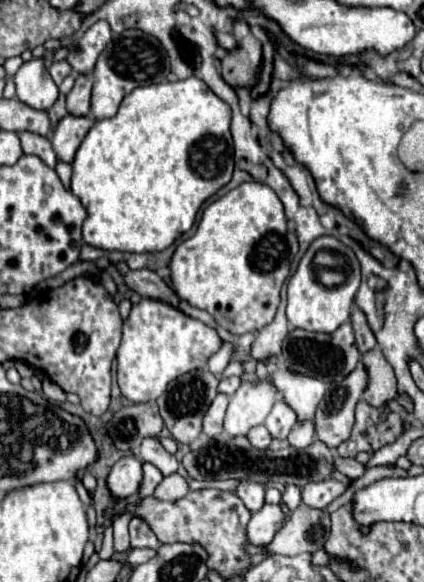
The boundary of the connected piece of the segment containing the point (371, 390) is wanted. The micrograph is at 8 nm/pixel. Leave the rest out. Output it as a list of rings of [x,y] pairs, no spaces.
[[[373,348],[373,350],[365,352],[361,362],[369,374],[369,382],[363,392],[363,400],[373,406],[383,406],[387,400],[397,398],[395,374],[393,374],[393,368],[389,366],[389,362],[385,360],[385,356],[381,354],[381,350]]]

